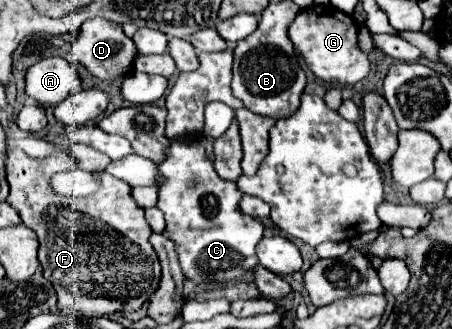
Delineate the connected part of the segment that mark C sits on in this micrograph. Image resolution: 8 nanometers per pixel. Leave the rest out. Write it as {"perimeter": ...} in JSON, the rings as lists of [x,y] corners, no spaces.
{"perimeter":[[[198,140],[172,142],[166,148],[164,162],[158,164],[158,170],[160,170],[164,182],[158,186],[158,204],[156,206],[166,216],[166,236],[176,244],[176,252],[178,252],[178,260],[180,260],[184,278],[188,278],[196,284],[210,284],[210,282],[228,284],[228,282],[238,282],[246,274],[250,274],[252,268],[258,264],[258,256],[256,256],[254,248],[264,234],[264,226],[260,220],[240,212],[238,202],[242,198],[242,192],[238,190],[236,182],[222,180],[214,172],[212,162],[208,160],[204,146]]]}

